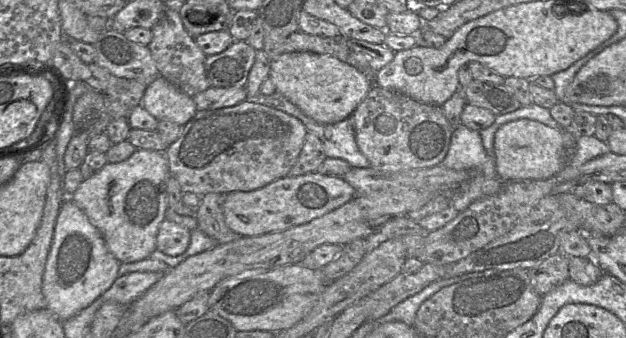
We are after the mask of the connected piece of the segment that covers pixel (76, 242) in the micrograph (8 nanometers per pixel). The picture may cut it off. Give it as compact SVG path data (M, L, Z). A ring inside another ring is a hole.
M70 199L61 206L42 280L47 309L65 321L89 306L119 277L120 262L109 251L99 230Z

